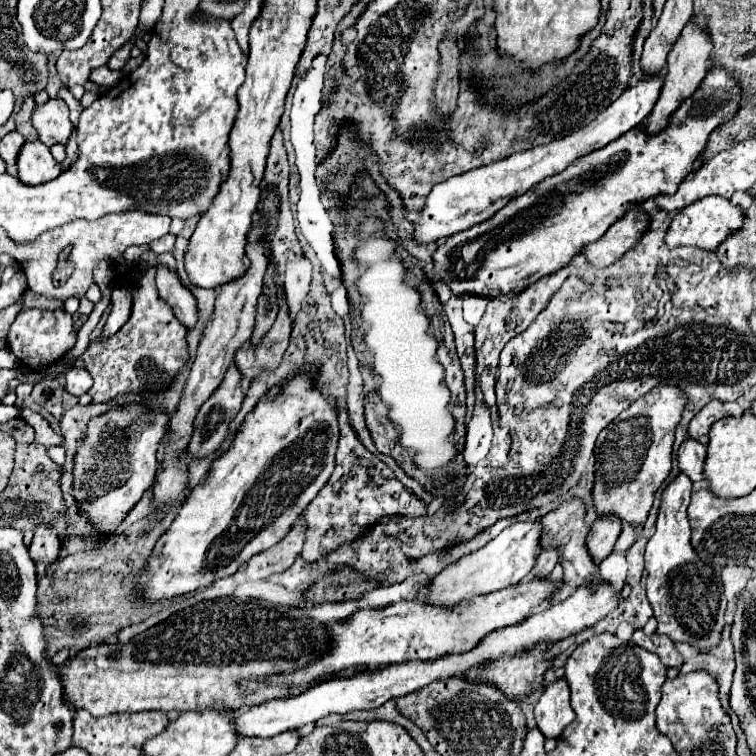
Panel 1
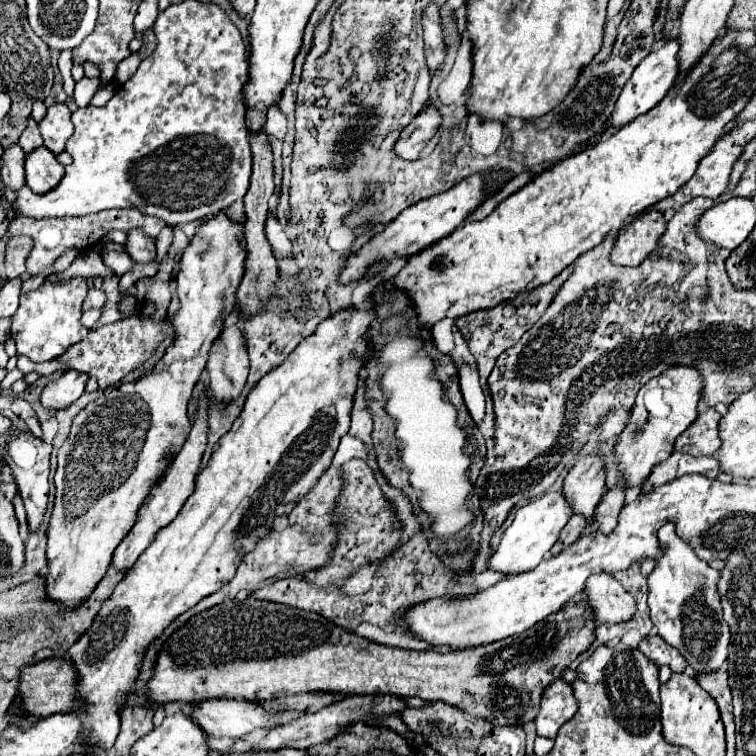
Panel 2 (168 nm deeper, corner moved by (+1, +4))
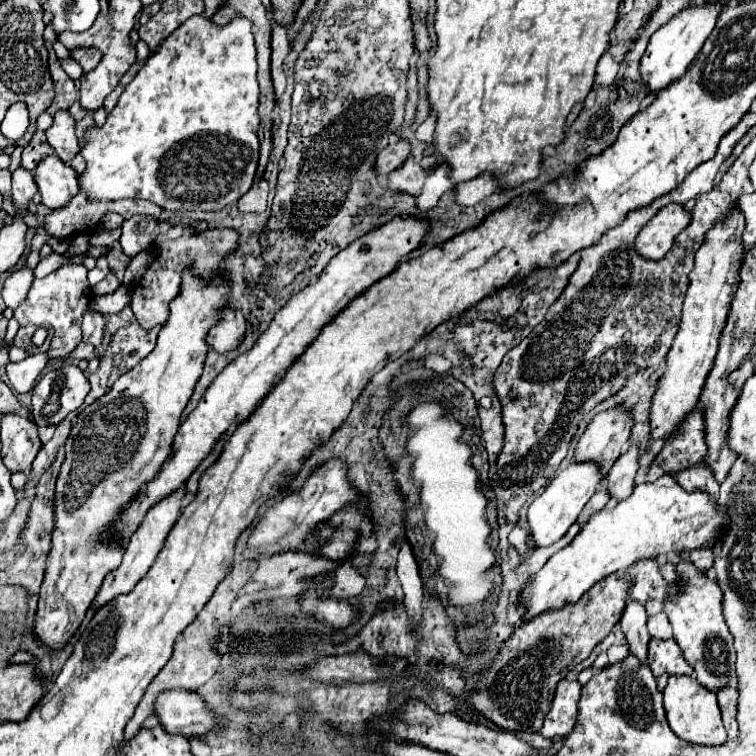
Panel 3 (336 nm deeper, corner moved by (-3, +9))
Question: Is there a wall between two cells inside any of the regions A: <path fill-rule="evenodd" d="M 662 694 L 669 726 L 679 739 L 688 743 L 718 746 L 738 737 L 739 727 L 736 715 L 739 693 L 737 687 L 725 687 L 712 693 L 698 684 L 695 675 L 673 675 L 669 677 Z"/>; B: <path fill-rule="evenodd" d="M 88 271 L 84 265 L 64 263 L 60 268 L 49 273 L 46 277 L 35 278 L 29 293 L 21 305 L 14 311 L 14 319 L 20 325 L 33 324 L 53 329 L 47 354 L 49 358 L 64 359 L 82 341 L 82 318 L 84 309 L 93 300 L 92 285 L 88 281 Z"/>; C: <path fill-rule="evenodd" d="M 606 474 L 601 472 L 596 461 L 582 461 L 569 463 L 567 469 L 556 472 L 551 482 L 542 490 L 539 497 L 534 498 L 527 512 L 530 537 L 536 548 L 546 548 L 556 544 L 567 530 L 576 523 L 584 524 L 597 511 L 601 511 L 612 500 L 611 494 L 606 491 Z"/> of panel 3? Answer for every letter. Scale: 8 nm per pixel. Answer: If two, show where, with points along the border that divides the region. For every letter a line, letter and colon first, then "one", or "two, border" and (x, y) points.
A: two, border (716, 693), (721, 722), (728, 739)
B: one
C: two, border (604, 484), (586, 502), (580, 510), (576, 518), (577, 520)

